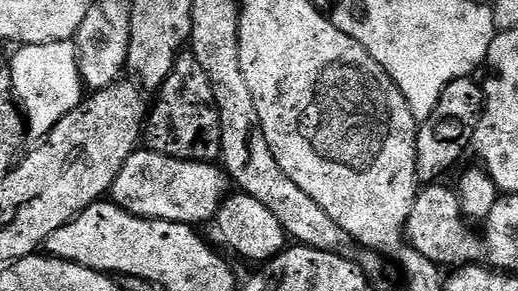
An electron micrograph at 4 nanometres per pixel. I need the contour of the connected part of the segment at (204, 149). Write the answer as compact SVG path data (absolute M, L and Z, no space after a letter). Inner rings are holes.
M182 55L156 96L157 105L152 105L143 128L148 151L180 160L216 161L221 155L221 108L204 63Z

